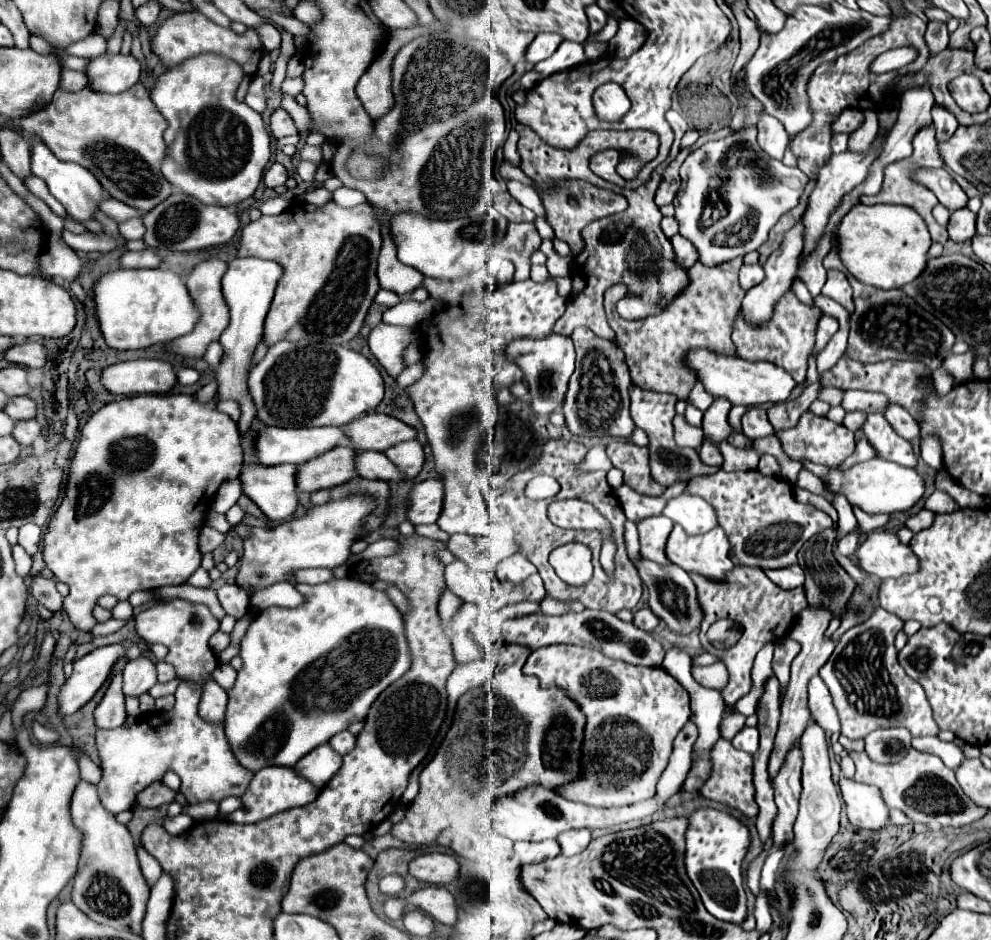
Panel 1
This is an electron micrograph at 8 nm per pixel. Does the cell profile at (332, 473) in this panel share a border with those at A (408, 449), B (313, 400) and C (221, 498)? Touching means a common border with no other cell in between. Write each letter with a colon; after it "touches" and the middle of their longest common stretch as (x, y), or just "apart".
A: apart
B: apart
C: apart

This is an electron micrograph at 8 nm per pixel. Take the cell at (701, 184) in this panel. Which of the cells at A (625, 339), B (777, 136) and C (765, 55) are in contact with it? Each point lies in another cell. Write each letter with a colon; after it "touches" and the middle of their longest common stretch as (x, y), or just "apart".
A: touches (720, 262)
B: touches (759, 145)
C: touches (757, 99)

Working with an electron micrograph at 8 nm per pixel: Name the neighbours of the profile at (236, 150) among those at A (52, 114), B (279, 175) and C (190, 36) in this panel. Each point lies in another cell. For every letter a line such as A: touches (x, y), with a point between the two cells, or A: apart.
A: touches (160, 166)
B: touches (266, 169)
C: touches (221, 56)

